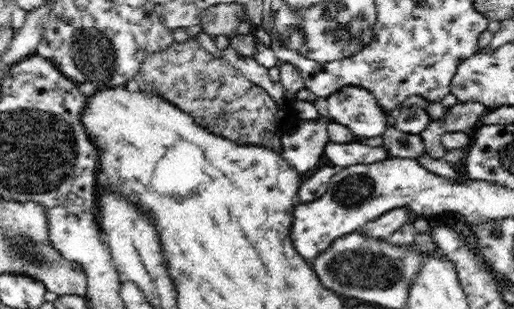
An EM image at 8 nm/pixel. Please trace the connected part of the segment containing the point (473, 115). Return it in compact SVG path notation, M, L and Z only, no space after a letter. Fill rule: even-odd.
M457 103L452 108L447 109L445 116L441 119L444 123L446 132L465 132L469 133L481 125L481 119L490 109L482 104Z

